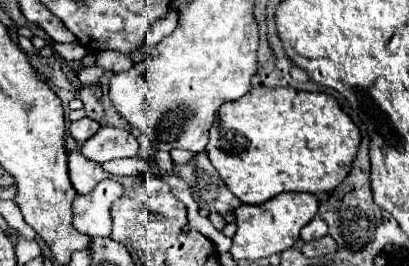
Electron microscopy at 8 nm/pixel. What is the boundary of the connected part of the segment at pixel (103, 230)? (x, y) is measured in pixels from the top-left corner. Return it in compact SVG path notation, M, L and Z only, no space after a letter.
M108 178L102 180L90 194L78 196L74 200L74 226L86 234L90 240L108 238L110 236L110 204L122 196L122 186Z

